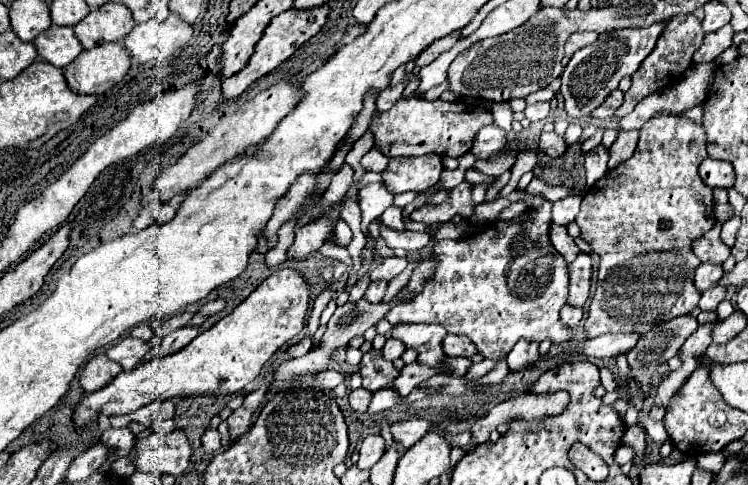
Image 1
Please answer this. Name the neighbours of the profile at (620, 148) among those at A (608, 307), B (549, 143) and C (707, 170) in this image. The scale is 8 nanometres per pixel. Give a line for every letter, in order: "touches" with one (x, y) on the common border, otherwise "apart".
A: touches (630, 155)
B: apart
C: apart

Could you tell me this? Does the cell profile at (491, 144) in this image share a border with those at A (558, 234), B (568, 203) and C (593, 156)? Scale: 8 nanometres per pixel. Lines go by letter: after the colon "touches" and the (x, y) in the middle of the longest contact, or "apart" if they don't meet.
A: apart
B: apart
C: apart

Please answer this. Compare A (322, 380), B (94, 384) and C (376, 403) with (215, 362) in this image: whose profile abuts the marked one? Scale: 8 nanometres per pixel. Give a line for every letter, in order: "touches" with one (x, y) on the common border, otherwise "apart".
A: apart
B: touches (107, 384)
C: apart

